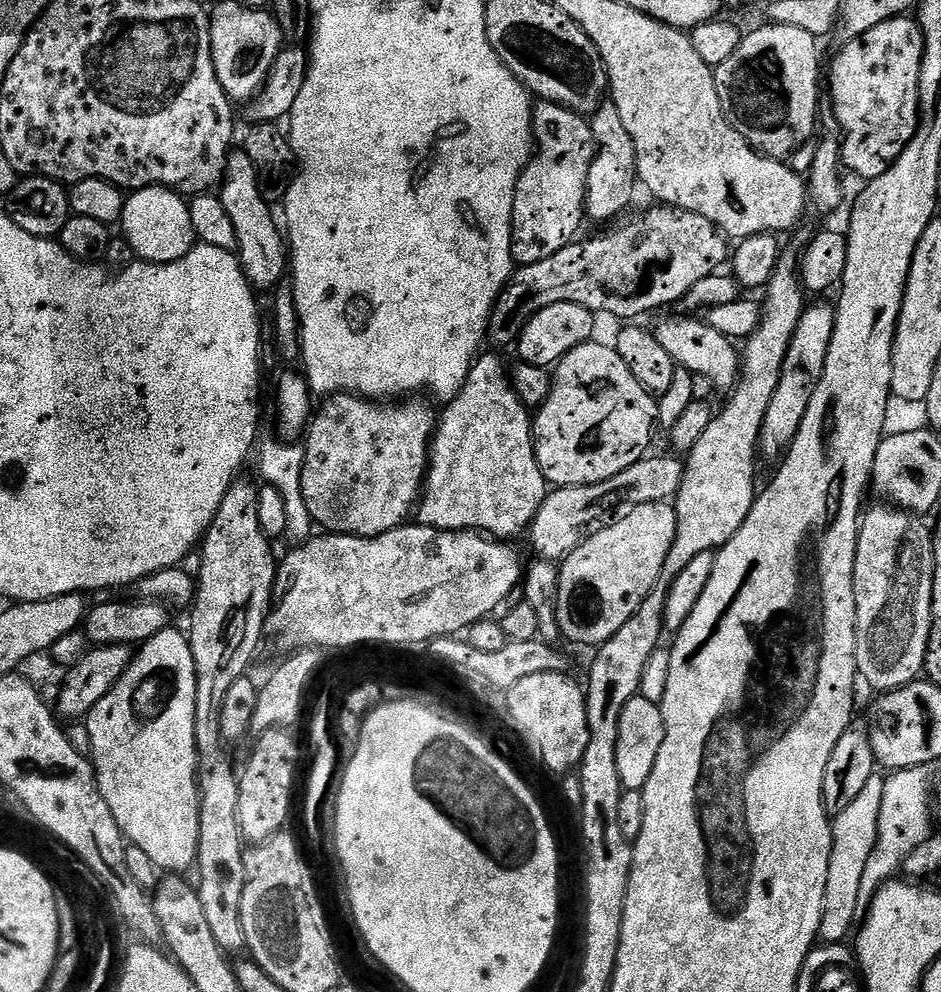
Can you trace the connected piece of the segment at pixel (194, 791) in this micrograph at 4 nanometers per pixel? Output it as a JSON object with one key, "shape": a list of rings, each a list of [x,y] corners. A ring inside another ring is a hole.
{"shape":[[[175,626],[163,628],[158,634],[154,634],[152,640],[139,645],[138,651],[133,655],[130,666],[122,674],[120,683],[94,710],[86,717],[88,724],[88,740],[92,743],[90,759],[96,770],[96,780],[100,783],[100,793],[110,806],[114,814],[114,822],[118,822],[120,831],[123,832],[128,844],[138,846],[155,863],[157,869],[168,874],[184,874],[195,865],[198,854],[198,826],[200,825],[200,781],[198,779],[198,761],[196,758],[196,739],[194,738],[194,702],[196,701],[196,667],[194,666],[194,654],[190,650],[190,642],[183,631],[179,632]]]}

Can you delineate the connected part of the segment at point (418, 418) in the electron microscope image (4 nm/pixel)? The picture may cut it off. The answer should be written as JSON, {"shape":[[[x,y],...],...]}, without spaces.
{"shape":[[[337,392],[335,396],[327,397],[321,408],[319,405],[315,409],[302,444],[302,498],[319,527],[321,524],[329,533],[342,536],[381,536],[401,527],[409,519],[407,516],[417,511],[438,423],[438,412],[427,402],[424,398],[377,402],[363,396],[351,396],[349,392]]]}

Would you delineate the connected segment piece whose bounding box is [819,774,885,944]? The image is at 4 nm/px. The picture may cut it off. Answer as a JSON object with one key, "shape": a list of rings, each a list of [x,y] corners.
{"shape":[[[883,775],[872,776],[870,782],[866,782],[866,786],[858,794],[858,798],[854,798],[854,802],[850,802],[850,806],[846,806],[846,810],[842,810],[842,814],[838,814],[831,821],[830,874],[826,874],[819,934],[819,939],[824,944],[839,944],[847,941],[848,935],[853,935],[858,886],[861,885],[862,873],[875,849],[875,839],[878,836],[878,816],[881,811],[884,781]]]}

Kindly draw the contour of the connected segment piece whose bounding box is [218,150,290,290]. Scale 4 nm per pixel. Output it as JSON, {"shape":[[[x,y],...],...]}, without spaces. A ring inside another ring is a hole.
{"shape":[[[233,150],[228,153],[224,178],[219,185],[218,195],[222,206],[226,206],[226,214],[230,214],[230,222],[234,222],[236,248],[240,265],[244,268],[244,276],[253,289],[275,289],[289,271],[290,252],[286,247],[286,236],[281,225],[278,220],[276,225],[276,220],[272,217],[273,205],[264,201],[258,170],[254,170],[254,162],[250,162],[250,158],[242,150]]]}

